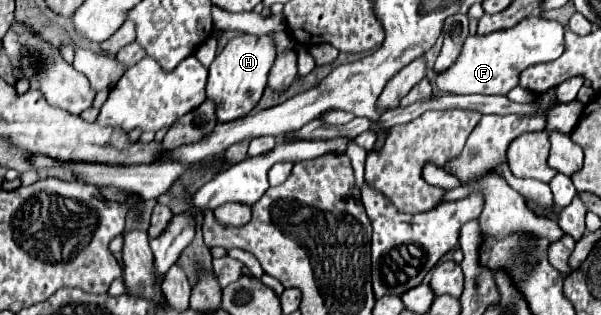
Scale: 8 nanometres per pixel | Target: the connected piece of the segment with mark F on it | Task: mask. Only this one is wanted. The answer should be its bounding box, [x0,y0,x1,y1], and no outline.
[435,16,565,96]

